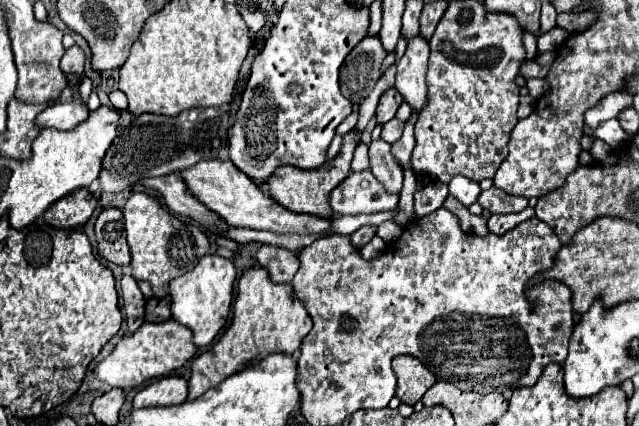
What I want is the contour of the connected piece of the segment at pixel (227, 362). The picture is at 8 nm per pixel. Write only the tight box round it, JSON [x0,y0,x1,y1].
[189,267,311,401]

